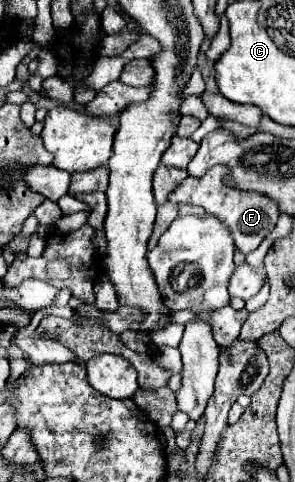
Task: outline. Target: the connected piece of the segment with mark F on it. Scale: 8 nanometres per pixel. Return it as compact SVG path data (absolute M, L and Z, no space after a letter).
M210 168L206 172L204 178L200 180L192 180L190 176L168 196L168 202L158 206L158 214L156 214L156 222L154 222L154 230L152 230L152 236L148 240L148 250L152 250L158 242L158 236L178 218L178 206L182 202L186 204L194 204L194 206L202 206L208 214L216 216L224 226L228 226L236 246L240 248L240 252L248 254L252 250L256 250L260 246L260 242L264 240L264 236L274 228L276 220L278 220L278 208L276 208L276 202L270 202L266 196L260 196L258 192L240 192L236 188L226 188L222 184L222 178L224 178L224 172L228 172L228 168Z

